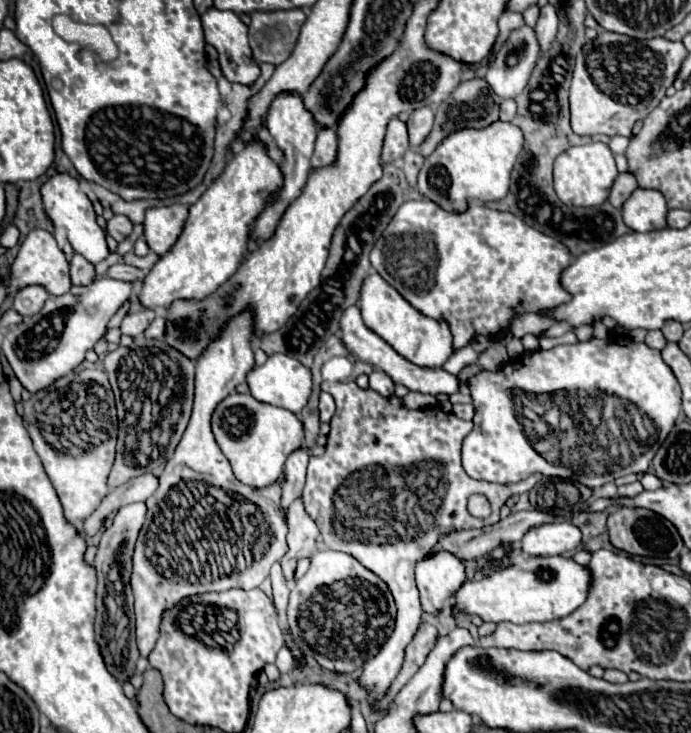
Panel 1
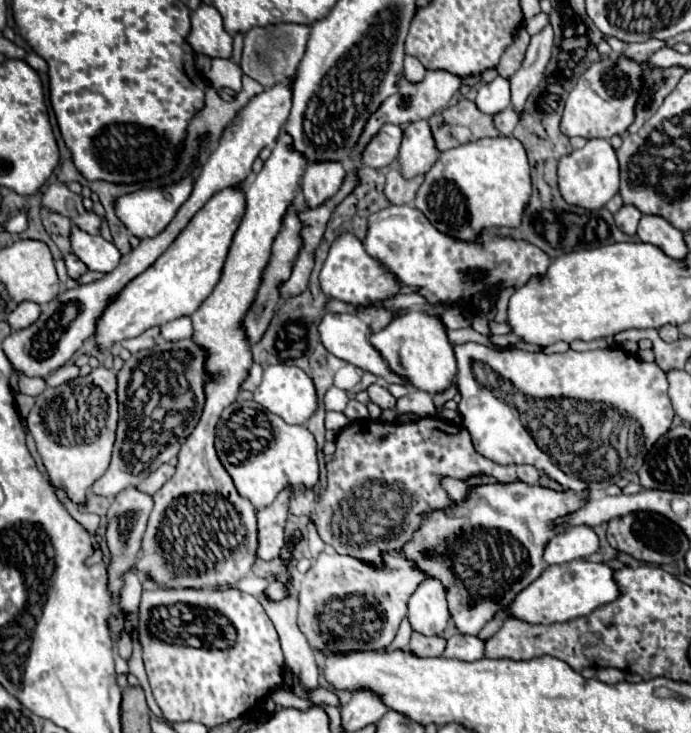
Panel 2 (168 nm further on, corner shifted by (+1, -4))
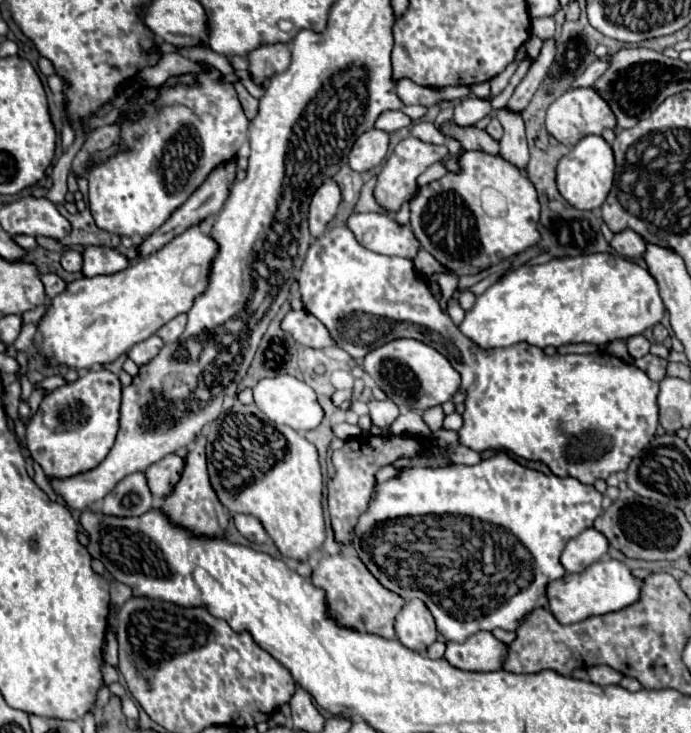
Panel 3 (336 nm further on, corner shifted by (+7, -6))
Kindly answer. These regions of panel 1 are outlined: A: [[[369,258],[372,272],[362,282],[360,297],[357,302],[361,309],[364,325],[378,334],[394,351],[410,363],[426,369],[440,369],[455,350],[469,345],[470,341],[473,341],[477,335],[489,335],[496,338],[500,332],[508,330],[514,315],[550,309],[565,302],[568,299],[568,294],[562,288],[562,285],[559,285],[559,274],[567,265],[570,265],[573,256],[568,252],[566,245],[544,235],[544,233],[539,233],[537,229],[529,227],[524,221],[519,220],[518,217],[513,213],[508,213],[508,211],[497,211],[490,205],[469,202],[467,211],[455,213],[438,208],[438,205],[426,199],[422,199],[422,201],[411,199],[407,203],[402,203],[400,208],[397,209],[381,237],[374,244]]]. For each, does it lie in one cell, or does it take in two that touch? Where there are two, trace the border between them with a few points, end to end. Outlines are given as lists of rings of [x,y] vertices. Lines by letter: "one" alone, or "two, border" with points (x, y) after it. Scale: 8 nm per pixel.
A: two, border (372, 271), (376, 271), (422, 313), (433, 318), (442, 318), (449, 327), (455, 349)

